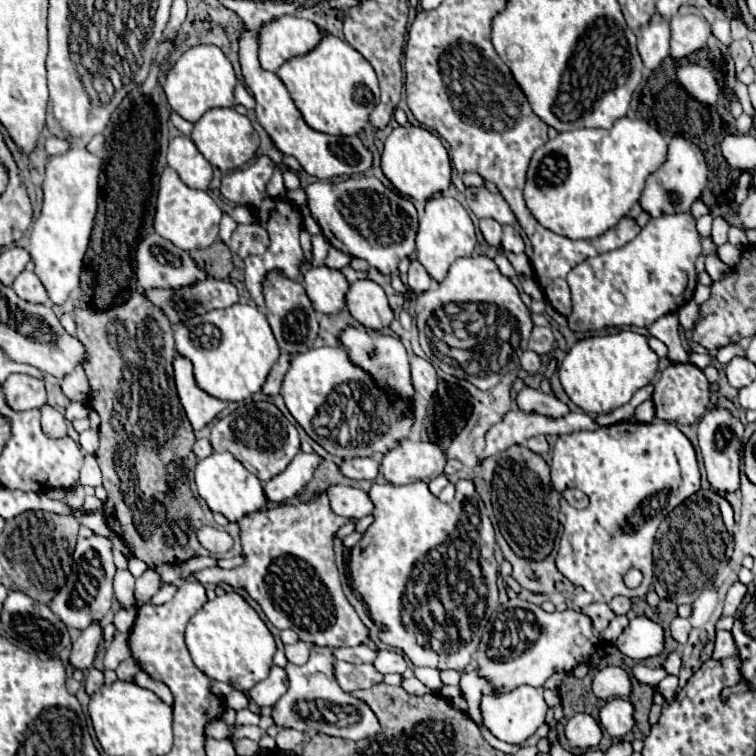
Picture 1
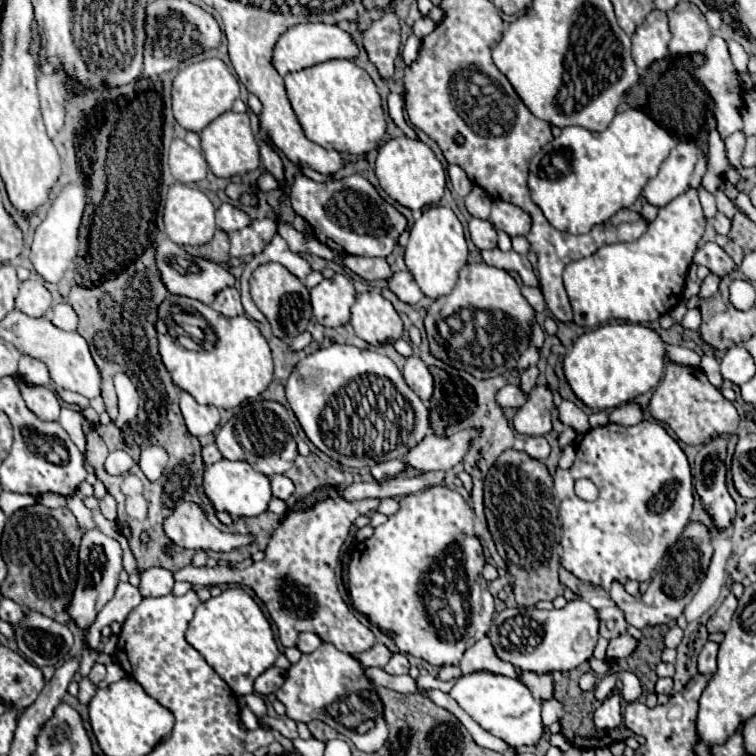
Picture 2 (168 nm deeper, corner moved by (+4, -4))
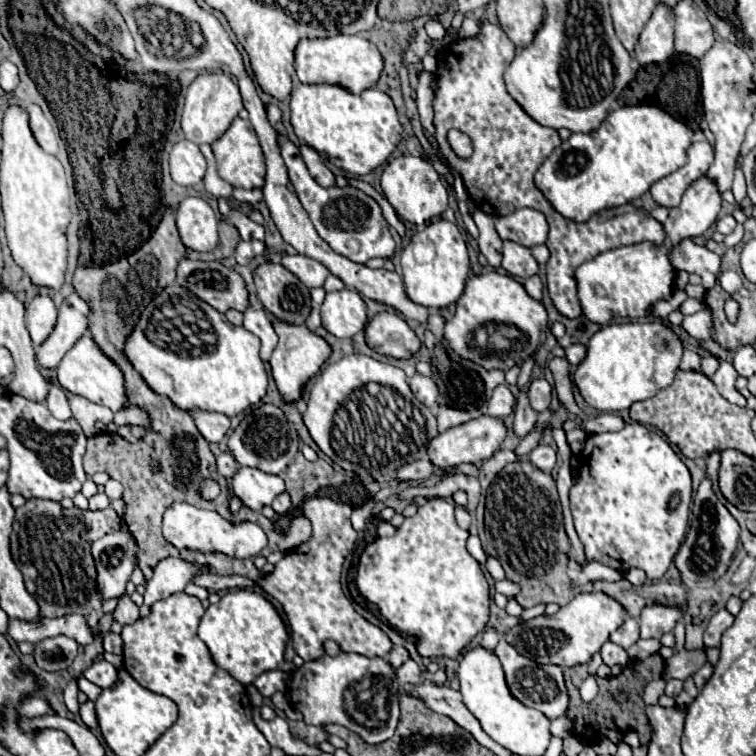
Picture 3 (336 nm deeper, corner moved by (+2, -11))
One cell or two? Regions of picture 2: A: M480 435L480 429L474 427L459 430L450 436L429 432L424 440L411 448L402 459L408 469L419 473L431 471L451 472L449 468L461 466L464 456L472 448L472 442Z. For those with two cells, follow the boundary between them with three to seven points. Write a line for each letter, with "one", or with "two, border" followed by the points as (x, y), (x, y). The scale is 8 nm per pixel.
A: one

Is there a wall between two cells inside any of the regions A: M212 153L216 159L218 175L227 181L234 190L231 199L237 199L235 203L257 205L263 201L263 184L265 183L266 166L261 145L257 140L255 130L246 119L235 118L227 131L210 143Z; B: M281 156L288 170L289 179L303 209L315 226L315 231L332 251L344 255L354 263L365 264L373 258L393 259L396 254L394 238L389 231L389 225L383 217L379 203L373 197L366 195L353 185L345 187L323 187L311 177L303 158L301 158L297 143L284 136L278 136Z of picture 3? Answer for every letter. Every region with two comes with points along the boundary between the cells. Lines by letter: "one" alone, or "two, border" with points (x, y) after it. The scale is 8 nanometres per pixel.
A: two, border (234, 188), (248, 188), (261, 188)
B: one

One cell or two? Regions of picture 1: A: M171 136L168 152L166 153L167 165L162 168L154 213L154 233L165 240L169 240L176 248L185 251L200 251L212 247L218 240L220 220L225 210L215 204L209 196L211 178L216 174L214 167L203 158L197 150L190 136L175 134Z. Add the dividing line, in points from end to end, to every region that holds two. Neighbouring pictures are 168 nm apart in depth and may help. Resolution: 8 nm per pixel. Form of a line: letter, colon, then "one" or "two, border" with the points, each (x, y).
A: two, border (167, 165), (170, 165), (176, 171), (178, 177), (186, 185), (208, 191)

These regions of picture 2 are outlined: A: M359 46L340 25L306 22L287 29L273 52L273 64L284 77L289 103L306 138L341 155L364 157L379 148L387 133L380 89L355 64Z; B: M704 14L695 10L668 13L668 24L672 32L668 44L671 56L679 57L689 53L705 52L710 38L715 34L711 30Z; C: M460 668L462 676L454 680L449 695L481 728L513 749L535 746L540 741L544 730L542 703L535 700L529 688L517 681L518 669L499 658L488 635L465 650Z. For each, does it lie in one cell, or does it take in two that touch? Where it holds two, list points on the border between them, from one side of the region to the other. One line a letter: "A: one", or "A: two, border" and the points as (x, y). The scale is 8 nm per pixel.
A: two, border (354, 61), (341, 58), (329, 59), (312, 66), (291, 71), (284, 77)
B: one
C: two, border (462, 675), (465, 672), (484, 668), (487, 671), (500, 673), (515, 679)

